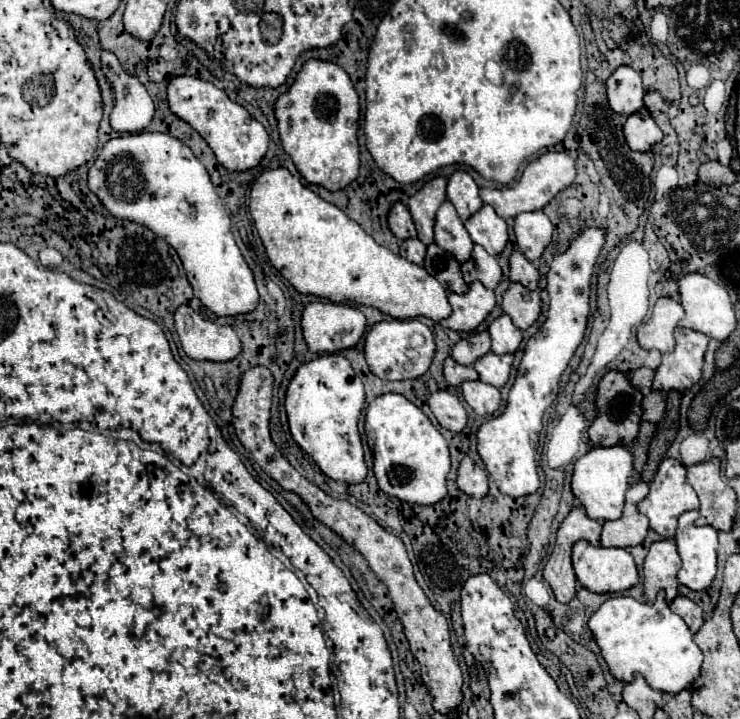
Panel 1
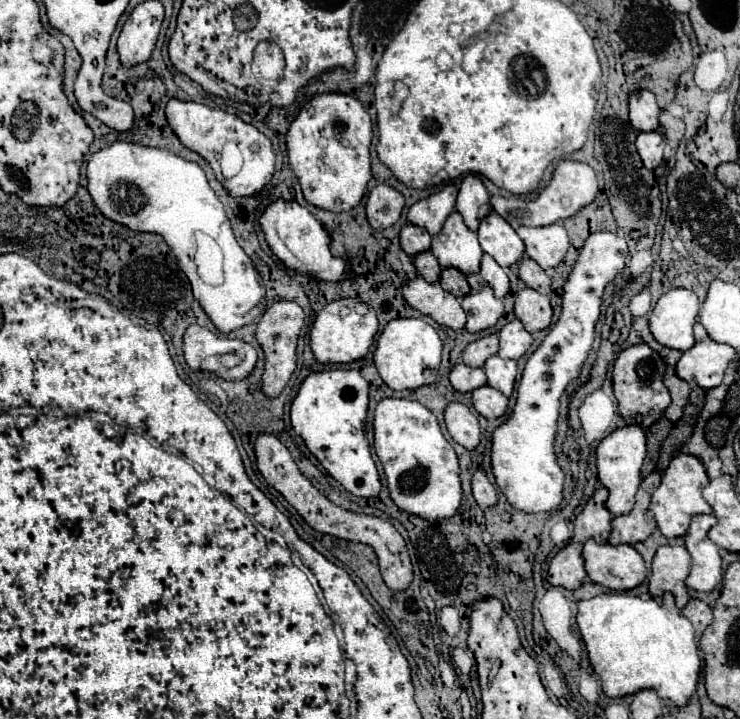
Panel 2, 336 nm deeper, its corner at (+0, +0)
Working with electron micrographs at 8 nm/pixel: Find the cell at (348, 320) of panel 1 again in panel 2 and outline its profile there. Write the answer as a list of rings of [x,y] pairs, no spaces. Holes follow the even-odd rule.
[[[340,298],[340,300],[326,304],[318,312],[318,316],[312,324],[312,330],[310,330],[310,346],[312,346],[314,358],[320,364],[330,364],[330,362],[348,364],[348,362],[364,358],[368,354],[376,332],[378,332],[378,318],[376,318],[376,312],[368,304],[364,304],[360,300]]]

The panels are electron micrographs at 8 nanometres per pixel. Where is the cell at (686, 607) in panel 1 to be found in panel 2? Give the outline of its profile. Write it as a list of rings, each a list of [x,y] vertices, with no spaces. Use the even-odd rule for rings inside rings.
[[[690,600],[688,606],[682,610],[682,616],[686,616],[692,622],[696,634],[702,634],[712,622],[712,608],[702,600]]]

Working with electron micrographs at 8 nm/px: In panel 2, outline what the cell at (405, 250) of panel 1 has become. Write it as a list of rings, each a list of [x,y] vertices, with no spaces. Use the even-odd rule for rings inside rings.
[[[422,252],[422,256],[416,256],[416,258],[414,258],[414,266],[416,266],[418,274],[420,274],[426,282],[436,284],[436,282],[440,280],[442,268],[440,268],[440,264],[438,264],[438,260],[434,258],[432,252]]]

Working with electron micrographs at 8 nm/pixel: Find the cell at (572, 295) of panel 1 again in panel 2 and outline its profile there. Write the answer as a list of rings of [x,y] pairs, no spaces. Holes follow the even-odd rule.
[[[594,232],[588,236],[576,266],[564,284],[560,318],[526,362],[510,418],[492,434],[492,472],[496,484],[512,508],[520,512],[550,512],[562,502],[564,472],[554,452],[560,398],[566,386],[582,372],[594,344],[594,328],[600,318],[604,288],[624,270],[626,256],[628,244],[622,236],[610,232]]]

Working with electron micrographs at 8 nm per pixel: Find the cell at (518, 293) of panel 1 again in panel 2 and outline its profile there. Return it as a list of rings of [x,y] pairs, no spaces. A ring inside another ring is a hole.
[[[522,288],[516,296],[514,314],[530,334],[536,334],[536,332],[548,328],[552,322],[550,298],[542,296],[538,290]]]

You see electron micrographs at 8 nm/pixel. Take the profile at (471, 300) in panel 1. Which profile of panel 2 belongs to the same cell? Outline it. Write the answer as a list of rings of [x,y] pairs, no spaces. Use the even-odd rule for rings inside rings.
[[[482,288],[480,292],[470,292],[468,296],[464,296],[462,308],[468,316],[468,332],[482,332],[486,328],[496,326],[504,312],[502,300],[498,300],[490,288]]]

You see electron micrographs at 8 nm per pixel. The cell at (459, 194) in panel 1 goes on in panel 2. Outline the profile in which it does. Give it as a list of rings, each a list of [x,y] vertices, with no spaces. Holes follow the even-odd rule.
[[[466,176],[462,180],[458,200],[456,200],[456,210],[462,214],[462,218],[470,230],[478,230],[480,208],[486,206],[488,200],[490,200],[490,196],[478,176]]]

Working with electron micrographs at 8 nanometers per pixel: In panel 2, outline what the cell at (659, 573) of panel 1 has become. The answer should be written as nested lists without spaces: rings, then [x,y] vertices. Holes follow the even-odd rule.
[[[660,546],[652,562],[650,596],[662,598],[664,592],[672,592],[676,606],[682,610],[688,604],[688,590],[684,580],[690,574],[690,554],[682,546]]]

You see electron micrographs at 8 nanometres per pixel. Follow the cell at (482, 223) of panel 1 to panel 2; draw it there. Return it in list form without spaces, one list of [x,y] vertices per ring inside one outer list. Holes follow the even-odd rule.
[[[490,212],[486,218],[482,218],[478,240],[482,250],[490,254],[502,268],[512,266],[524,254],[524,242],[498,212]]]

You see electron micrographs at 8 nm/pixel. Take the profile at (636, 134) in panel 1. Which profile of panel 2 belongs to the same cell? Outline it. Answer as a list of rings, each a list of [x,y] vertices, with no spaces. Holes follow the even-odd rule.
[[[640,132],[636,138],[636,148],[648,170],[654,170],[662,164],[664,136],[660,132]]]

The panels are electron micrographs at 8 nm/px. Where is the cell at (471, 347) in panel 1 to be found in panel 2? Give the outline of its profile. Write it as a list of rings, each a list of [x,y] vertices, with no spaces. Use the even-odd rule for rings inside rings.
[[[488,334],[472,344],[468,344],[468,348],[462,354],[462,362],[468,364],[470,368],[482,368],[484,362],[494,356],[498,352],[498,336],[496,334]]]

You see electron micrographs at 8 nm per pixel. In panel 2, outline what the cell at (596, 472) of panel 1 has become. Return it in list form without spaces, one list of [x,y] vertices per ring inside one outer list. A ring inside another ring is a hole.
[[[638,424],[618,428],[598,444],[596,448],[598,478],[610,490],[610,500],[606,502],[606,508],[610,508],[614,516],[626,514],[634,508],[634,496],[640,486],[640,468],[644,464],[644,458],[646,458],[646,434]]]

